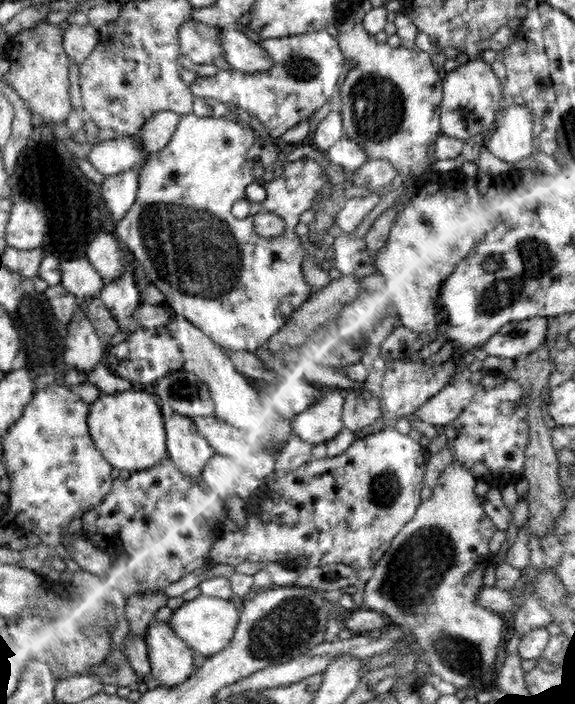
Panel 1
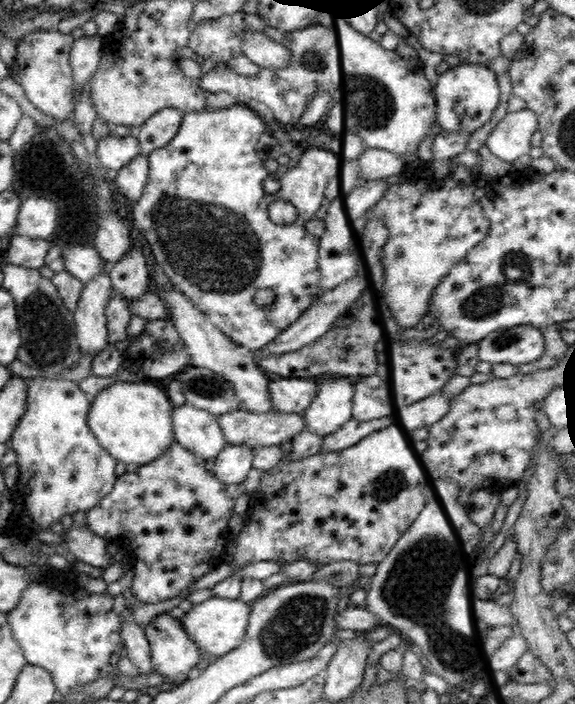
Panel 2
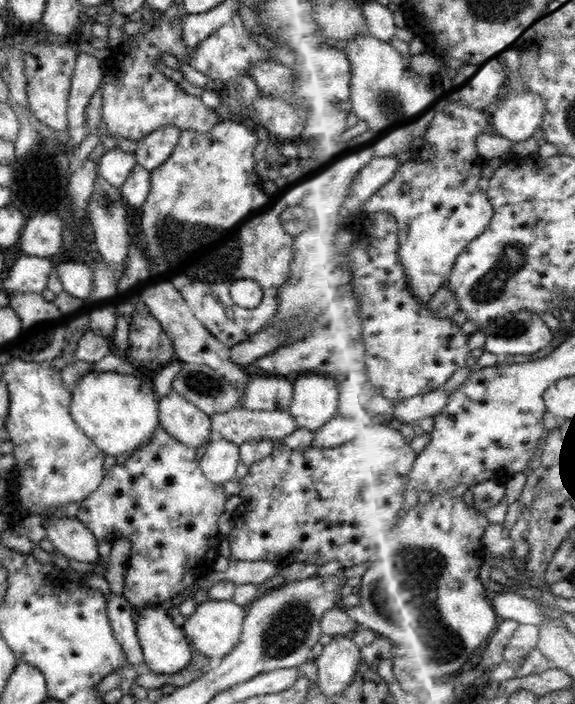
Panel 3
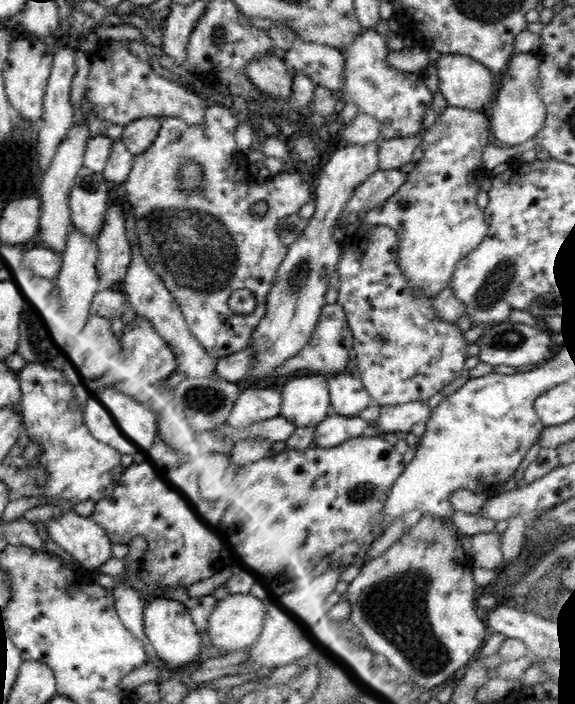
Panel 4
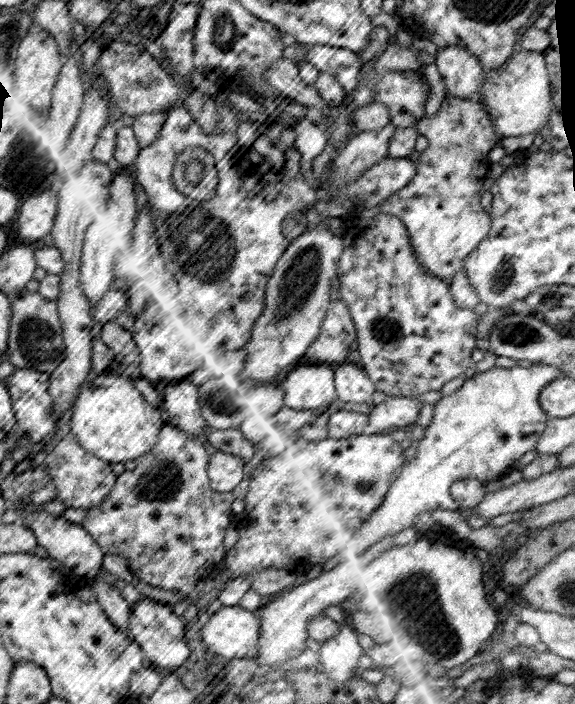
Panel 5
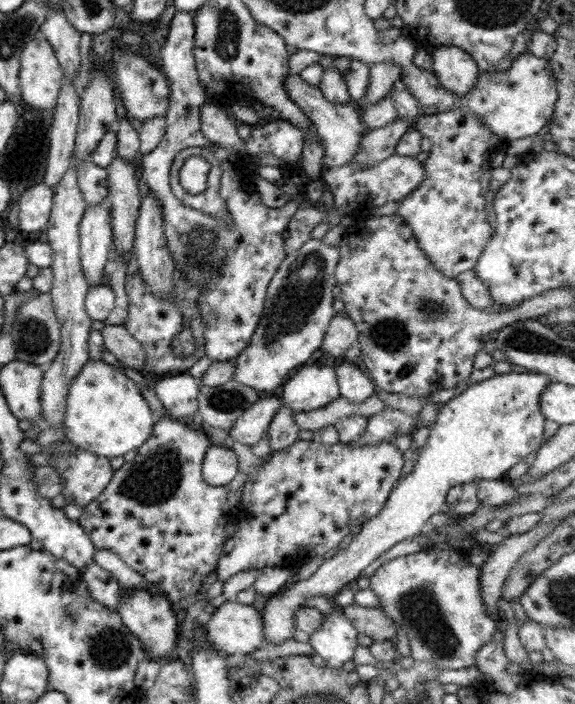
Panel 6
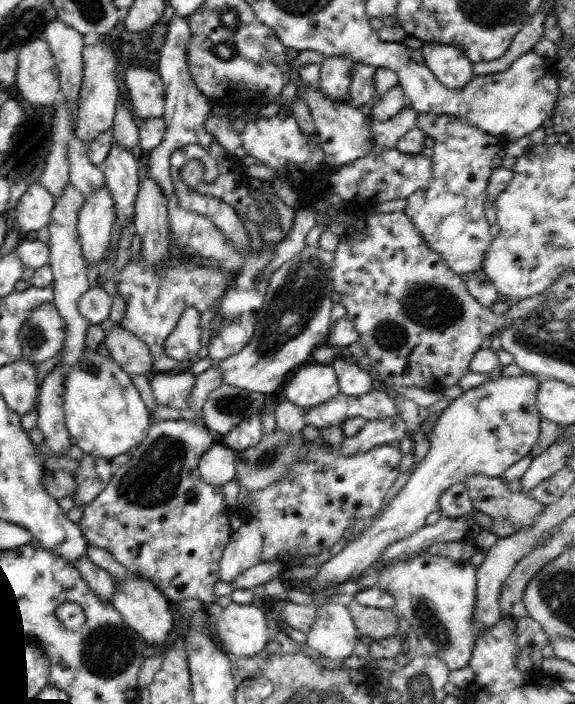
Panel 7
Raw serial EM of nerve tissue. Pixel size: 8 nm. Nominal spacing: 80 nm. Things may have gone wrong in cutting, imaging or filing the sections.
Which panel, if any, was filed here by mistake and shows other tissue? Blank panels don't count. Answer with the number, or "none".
none

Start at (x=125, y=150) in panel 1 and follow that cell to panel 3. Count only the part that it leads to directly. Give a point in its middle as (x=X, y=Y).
(x=114, y=166)

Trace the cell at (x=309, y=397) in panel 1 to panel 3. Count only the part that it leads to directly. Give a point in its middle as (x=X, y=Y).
(x=272, y=394)

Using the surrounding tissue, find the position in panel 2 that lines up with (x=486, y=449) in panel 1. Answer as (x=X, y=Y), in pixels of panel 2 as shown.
(x=480, y=451)

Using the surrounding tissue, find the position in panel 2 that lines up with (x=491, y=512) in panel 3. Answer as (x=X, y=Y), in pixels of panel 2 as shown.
(x=483, y=521)

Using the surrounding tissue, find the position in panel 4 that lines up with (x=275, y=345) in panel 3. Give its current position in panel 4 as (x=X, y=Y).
(x=269, y=352)

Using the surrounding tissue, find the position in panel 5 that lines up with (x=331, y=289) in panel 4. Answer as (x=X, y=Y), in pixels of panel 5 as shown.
(x=337, y=283)

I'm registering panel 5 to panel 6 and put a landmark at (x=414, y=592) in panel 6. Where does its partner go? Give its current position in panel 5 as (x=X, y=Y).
(x=411, y=587)

